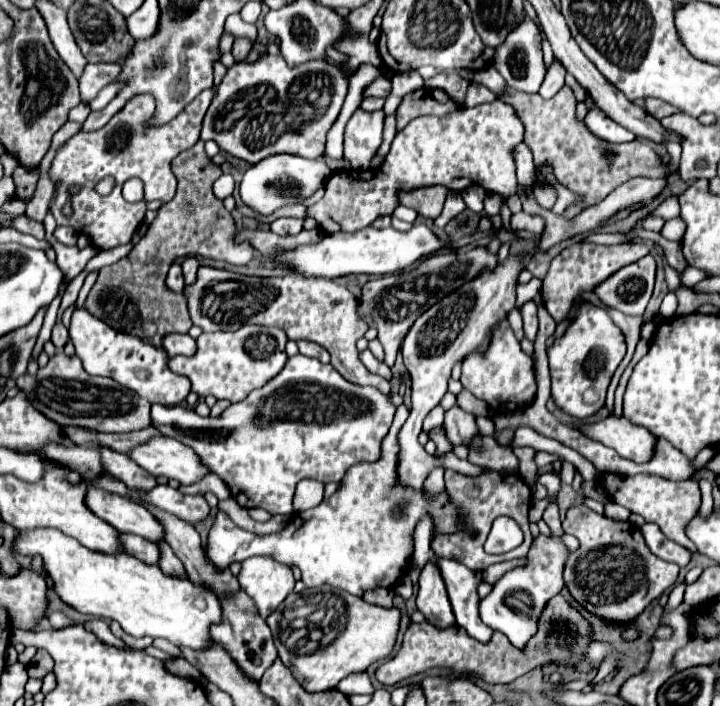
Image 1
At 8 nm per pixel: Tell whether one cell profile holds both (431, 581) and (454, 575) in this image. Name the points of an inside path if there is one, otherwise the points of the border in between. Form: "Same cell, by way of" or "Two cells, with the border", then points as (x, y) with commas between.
Two cells, with the border (432, 560), (432, 562), (438, 563), (441, 570), (456, 619), (456, 625)

